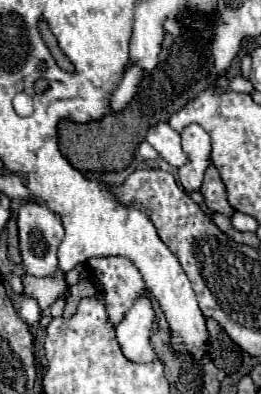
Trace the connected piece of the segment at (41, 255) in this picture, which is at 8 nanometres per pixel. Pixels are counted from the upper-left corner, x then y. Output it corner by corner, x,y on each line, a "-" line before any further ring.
25,203
19,209
17,225
19,225
19,243
21,243
21,255
23,255
25,271
29,275
33,275
33,277
55,275
55,271
59,269
57,247
59,247
59,243
61,243
61,239
65,235
65,229
61,225
59,215
55,215
53,211
49,211
41,203

